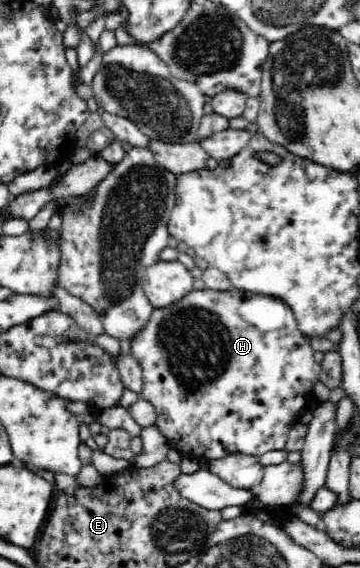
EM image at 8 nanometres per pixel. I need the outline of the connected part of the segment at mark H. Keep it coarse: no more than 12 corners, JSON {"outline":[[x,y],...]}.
{"outline":[[193,289],[130,342],[191,459],[284,450],[321,365],[285,300]]}

